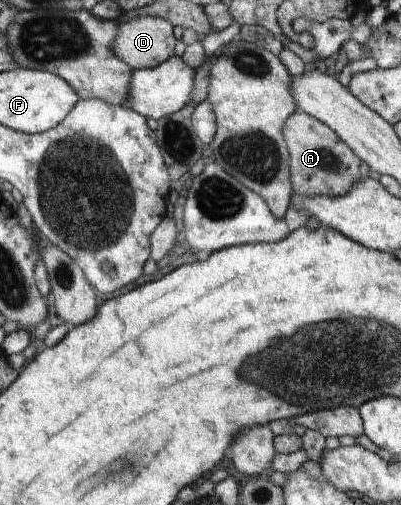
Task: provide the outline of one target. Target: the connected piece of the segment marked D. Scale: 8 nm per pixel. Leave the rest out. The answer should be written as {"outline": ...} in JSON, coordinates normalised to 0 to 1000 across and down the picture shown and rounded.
{"outline":[[[367,32],[294,46],[284,103],[332,139],[387,135],[434,111],[436,79],[426,46]]]}

